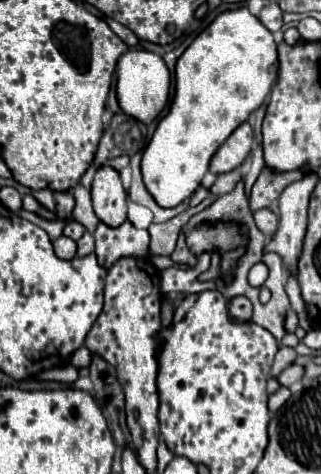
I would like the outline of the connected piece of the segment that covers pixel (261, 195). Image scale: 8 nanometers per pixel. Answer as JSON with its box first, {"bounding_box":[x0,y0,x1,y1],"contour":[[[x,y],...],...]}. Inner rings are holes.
{"bounding_box":[249,168,303,212],"contour":[[[263,168],[261,176],[255,180],[251,194],[249,194],[249,208],[251,212],[259,210],[259,208],[273,208],[277,204],[279,194],[285,190],[285,186],[289,186],[295,180],[301,180],[303,174],[299,170],[293,172],[273,172],[269,168]]]}

